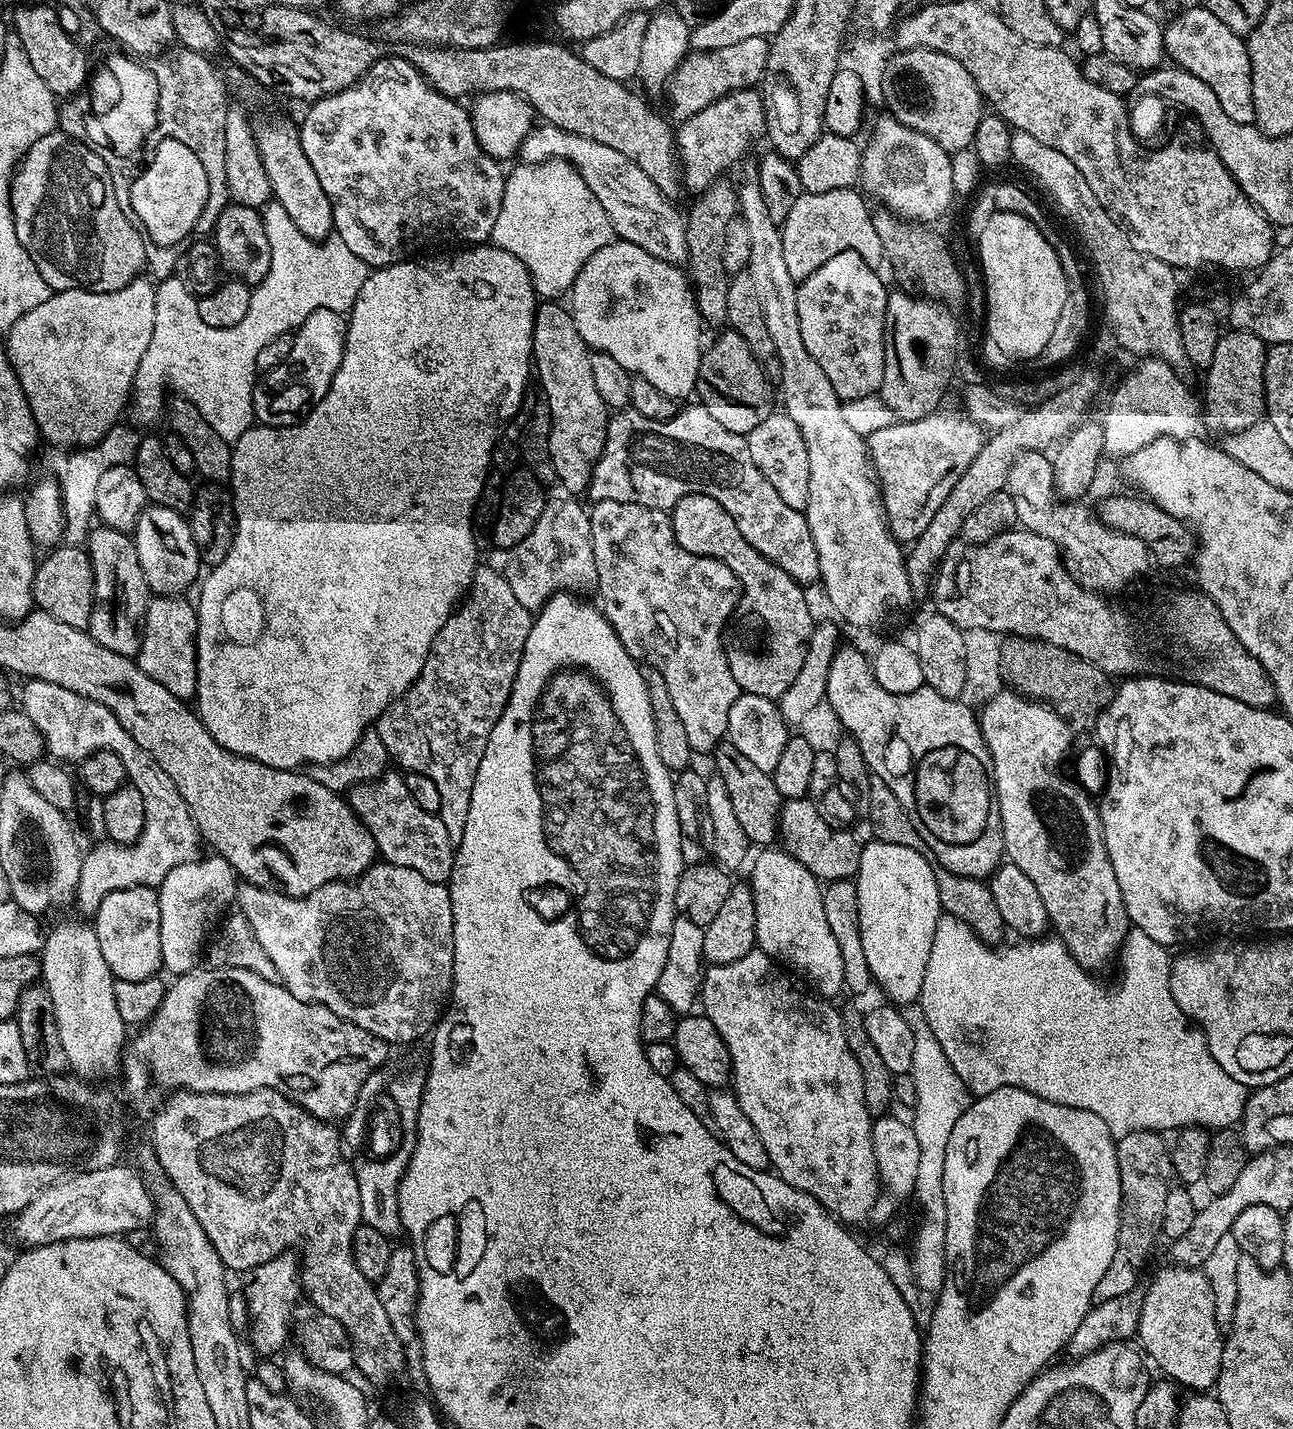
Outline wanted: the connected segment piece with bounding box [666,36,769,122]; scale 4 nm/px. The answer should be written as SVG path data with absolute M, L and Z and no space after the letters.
M762 36L742 38L734 46L722 46L709 52L689 51L684 61L674 70L668 80L668 108L672 111L671 119L679 122L706 110L718 98L729 96L743 88L756 88L763 81L766 62L768 61L769 41Z

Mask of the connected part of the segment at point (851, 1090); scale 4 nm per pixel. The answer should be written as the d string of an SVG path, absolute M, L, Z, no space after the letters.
M753 950L750 954L746 954L746 958L738 958L729 964L711 965L703 973L698 1004L703 1015L708 1016L710 1022L714 1022L714 1030L718 1030L718 1034L722 1034L722 1042L726 1042L726 1050L730 1050L730 1058L732 1059L731 1091L736 1097L738 1106L742 1106L742 1114L746 1114L746 1118L750 1118L754 1130L758 1130L758 1138L762 1138L762 1146L766 1150L768 1163L774 1169L775 1175L781 1176L790 1186L810 1194L810 1198L819 1202L841 1224L853 1226L852 1224L860 1224L864 1219L867 1221L871 1217L874 1202L880 1197L882 1191L878 1166L874 1162L874 1142L872 1141L874 1117L868 1112L866 1094L862 1094L862 1070L858 1070L858 1062L854 1062L854 1054L850 1050L850 1046L846 1046L846 1030L841 1009L839 1007L836 1009L832 1005L835 1003L829 1002L811 991L808 993L803 992L800 988L795 988L791 979L793 980L793 977L785 974L781 965L777 964L775 960L770 959L762 951Z

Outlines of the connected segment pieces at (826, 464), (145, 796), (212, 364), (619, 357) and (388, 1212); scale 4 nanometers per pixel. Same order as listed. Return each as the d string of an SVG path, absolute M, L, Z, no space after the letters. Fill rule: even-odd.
M750 162L745 163L744 181L738 184L738 216L744 221L746 226L746 234L750 237L750 262L747 266L747 272L750 278L754 278L754 286L758 290L758 302L762 302L762 314L766 318L766 330L770 330L770 338L774 338L774 350L778 354L778 362L782 366L782 374L778 381L778 392L784 395L783 411L788 413L788 417L794 422L794 426L798 426L798 430L802 434L802 442L806 442L806 454L810 458L810 494L808 495L808 505L804 507L804 515L808 518L810 526L810 534L814 534L814 546L818 549L818 566L820 567L819 583L824 584L824 592L828 595L828 600L832 603L832 608L841 616L839 619L845 625L853 624L856 628L872 628L875 624L880 624L887 618L891 612L900 612L908 603L914 599L912 591L912 583L908 577L908 566L906 563L906 552L902 547L901 541L892 537L888 531L888 519L884 513L884 497L880 494L880 486L876 478L876 473L872 471L872 460L868 457L868 446L865 437L859 436L842 415L842 401L840 396L834 390L834 386L830 386L830 378L826 378L822 366L818 366L818 362L814 362L814 358L810 358L810 350L806 350L806 345L802 343L802 329L798 323L798 294L796 293L798 282L794 278L790 278L790 273L786 267L786 258L782 255L782 238L780 237L780 225L774 222L774 218L770 218L770 214L766 214L766 202L762 199L762 186L756 181L756 164Z
M29 679L25 684L28 685L24 688L22 710L30 718L30 722L34 722L34 726L38 726L38 730L44 739L47 755L53 761L69 762L68 760L73 760L73 762L79 762L85 756L93 756L101 750L113 752L122 762L127 783L136 788L138 794L142 794L144 829L136 843L114 844L103 842L104 844L98 845L97 848L92 848L89 852L87 849L83 853L74 904L75 907L78 906L85 912L85 914L83 913L85 917L95 917L98 906L102 906L102 898L106 898L106 894L110 894L114 890L126 890L127 888L156 888L163 882L170 870L174 870L175 867L182 866L184 863L201 859L202 841L200 831L196 828L196 823L186 806L186 802L178 794L178 786L168 784L166 770L162 770L162 766L158 766L158 762L154 762L154 758L150 758L150 754L146 754L146 750L142 750L142 746L138 746L138 742L134 742L134 738L130 738L130 734L126 734L126 730L122 730L122 722L118 722L118 718L114 718L114 714L110 714L110 710L106 710L106 706L102 706L90 698L82 698L82 694L74 694L74 690L66 690L64 687L54 686L50 682ZM155 780L162 786L168 784L166 788L168 796L164 796L164 792L160 788L154 789L151 796L148 787Z
M275 202L265 204L262 215L266 226L266 238L272 247L270 268L266 278L262 278L262 282L252 288L250 310L246 310L246 318L242 318L238 326L233 328L206 326L206 322L198 318L197 297L193 296L190 290L186 290L186 286L182 286L182 282L175 274L169 276L167 280L159 281L154 306L154 338L150 338L146 354L142 354L142 362L136 371L130 393L130 412L133 412L142 423L152 424L159 416L161 419L166 408L164 387L169 384L176 391L173 393L198 406L206 422L214 426L215 432L221 438L230 445L235 444L236 440L242 438L242 434L246 434L246 430L254 424L252 389L258 380L256 359L262 346L266 346L270 338L278 338L299 328L310 314L314 314L314 310L328 308L332 312L344 314L354 306L358 290L362 290L362 282L367 278L370 269L358 257L350 254L346 242L342 242L335 234L321 241L306 238L306 234L302 234L302 230L298 230L298 226L290 222L286 210L282 210L282 206Z
M616 238L611 244L602 246L598 254L590 254L578 278L574 278L570 289L571 296L570 311L574 318L574 326L578 326L578 334L582 334L592 352L610 354L610 358L626 366L626 370L633 376L646 378L650 386L658 386L662 394L674 401L683 401L683 396L691 397L695 393L702 351L702 321L700 312L696 309L692 285L683 267L662 262L662 258L646 254L642 246L634 246Z
M412 1068L405 1076L393 1079L386 1089L386 1095L398 1106L398 1115L402 1118L402 1142L398 1150L389 1156L379 1158L368 1158L364 1165L356 1168L358 1178L358 1190L362 1202L362 1220L365 1224L378 1226L382 1235L396 1238L401 1235L400 1211L398 1210L398 1190L400 1180L412 1156L416 1145L416 1127L418 1126L418 1106L422 1106L422 1094L424 1093L425 1069Z

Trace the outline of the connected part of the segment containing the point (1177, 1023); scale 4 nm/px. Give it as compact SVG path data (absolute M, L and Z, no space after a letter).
M947 914L941 915L940 921L937 923L937 929L934 931L934 942L930 951L930 958L926 964L925 977L922 978L922 988L918 999L919 1013L924 1017L925 1022L930 1026L930 1030L934 1034L934 1038L938 1038L938 1046L942 1046L942 1050L946 1053L946 1058L950 1058L950 1066L954 1066L954 1074L958 1074L958 1078L962 1078L962 1082L967 1086L969 1093L973 1097L985 1096L994 1090L998 1090L1002 1086L1014 1086L1022 1090L1030 1090L1030 1094L1038 1094L1038 1098L1042 1098L1046 1102L1058 1102L1062 1106L1074 1106L1078 1110L1090 1110L1090 1114L1098 1114L1098 1118L1102 1118L1102 1122L1106 1122L1106 1130L1110 1130L1112 1139L1121 1140L1126 1134L1137 1132L1138 1130L1146 1130L1147 1132L1158 1132L1168 1134L1171 1128L1173 1130L1181 1130L1183 1128L1191 1128L1199 1126L1207 1130L1219 1130L1222 1128L1232 1128L1239 1125L1244 1119L1244 1107L1248 1101L1250 1092L1245 1088L1242 1082L1234 1082L1234 1078L1230 1078L1230 1074L1226 1074L1226 1070L1222 1070L1222 1066L1218 1066L1218 1062L1214 1062L1214 1054L1210 1054L1208 1043L1204 1041L1204 1033L1196 1027L1193 1021L1180 1009L1178 1002L1174 1002L1174 994L1170 994L1170 970L1172 969L1172 960L1168 956L1169 949L1165 945L1154 942L1154 938L1150 938L1150 934L1142 934L1142 930L1132 928L1128 937L1124 940L1124 947L1118 953L1118 965L1120 964L1120 977L1116 980L1116 989L1107 988L1100 980L1095 980L1095 975L1090 974L1089 969L1083 968L1076 959L1068 952L1063 942L1058 938L1024 938L1020 944L1012 944L1008 949L1000 948L1004 946L993 946L991 943L979 940L974 934L974 930L970 930L970 926L966 926L966 922L962 922L956 916Z

